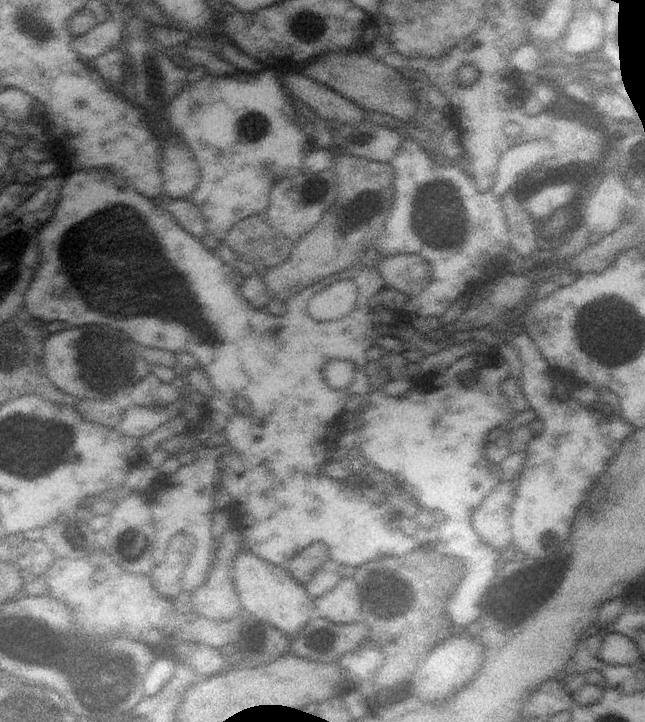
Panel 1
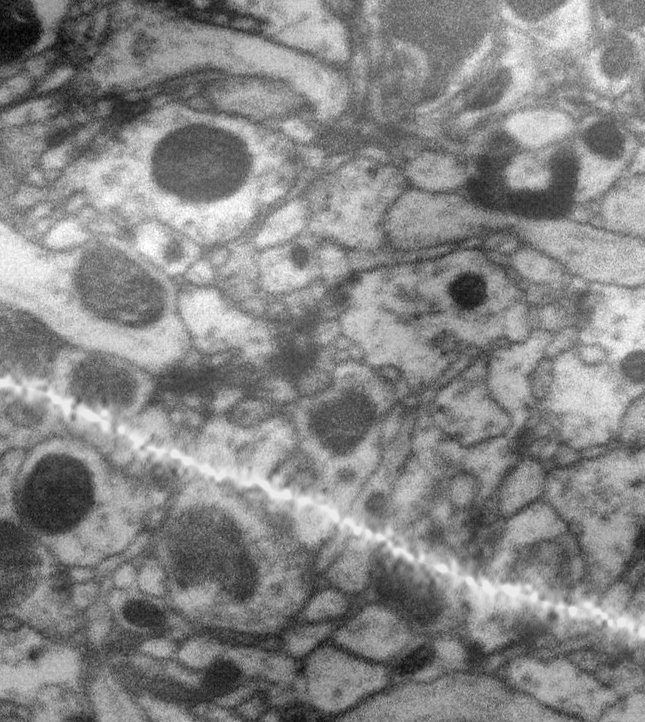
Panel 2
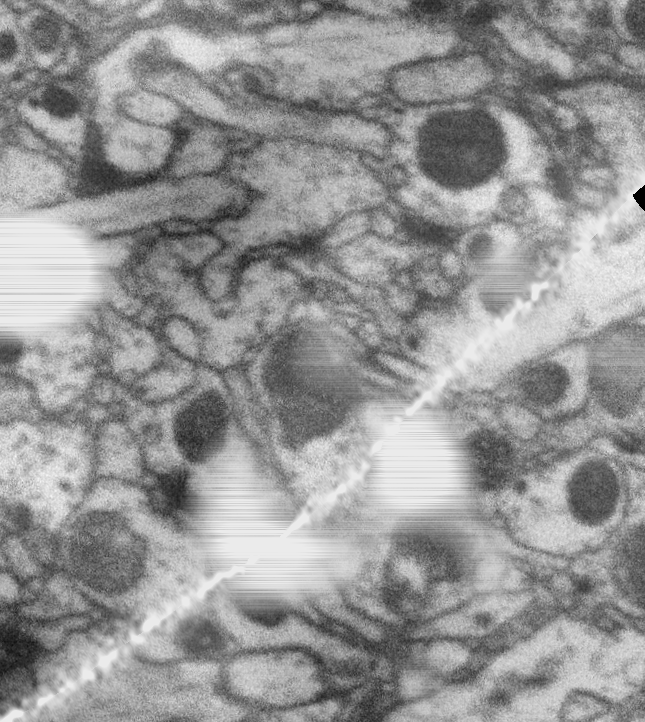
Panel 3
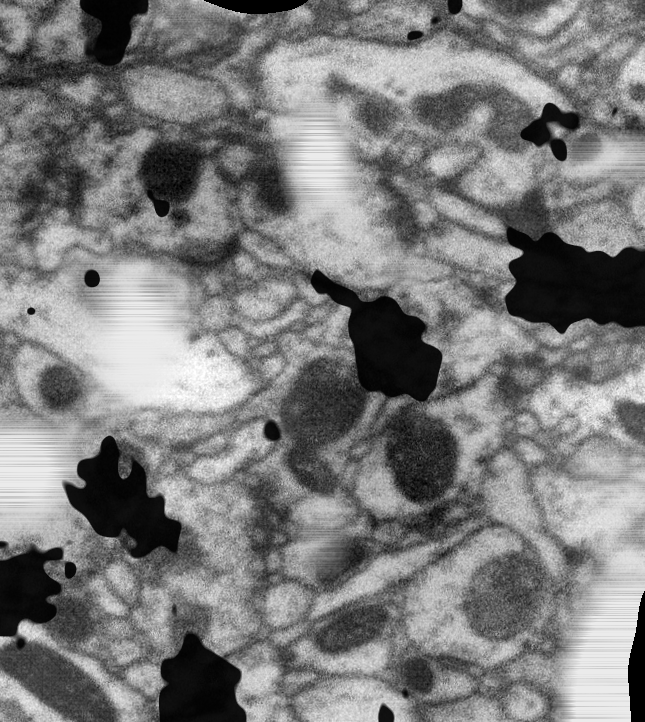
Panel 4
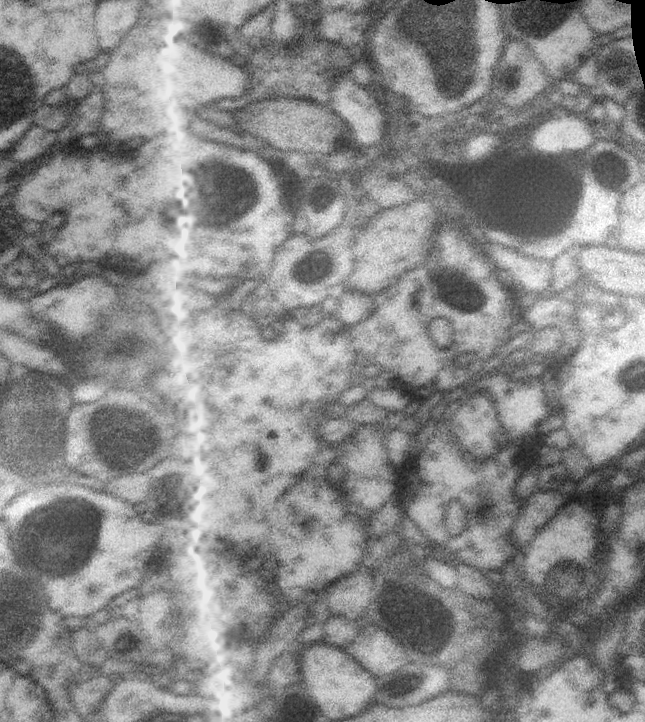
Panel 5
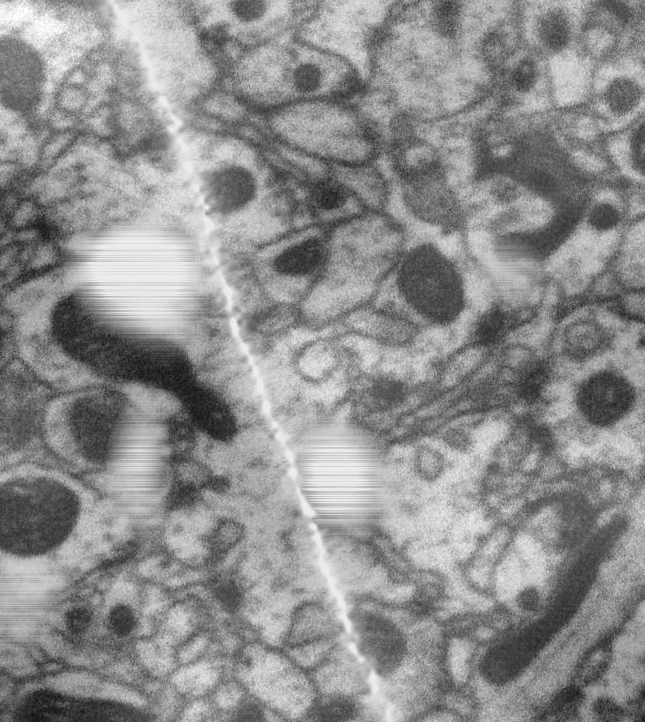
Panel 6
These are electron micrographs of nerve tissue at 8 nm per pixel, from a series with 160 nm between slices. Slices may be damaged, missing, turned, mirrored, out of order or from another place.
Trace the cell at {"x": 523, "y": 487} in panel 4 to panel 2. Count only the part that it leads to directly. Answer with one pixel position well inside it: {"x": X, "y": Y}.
{"x": 526, "y": 484}

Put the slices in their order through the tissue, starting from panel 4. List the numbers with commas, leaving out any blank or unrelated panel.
4, 3, 2, 5, 6, 1

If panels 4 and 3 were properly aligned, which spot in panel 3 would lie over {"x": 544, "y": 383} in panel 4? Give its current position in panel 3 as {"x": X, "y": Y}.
{"x": 84, "y": 338}

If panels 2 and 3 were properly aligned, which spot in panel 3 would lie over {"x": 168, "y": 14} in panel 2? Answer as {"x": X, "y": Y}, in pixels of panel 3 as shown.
{"x": 493, "y": 2}

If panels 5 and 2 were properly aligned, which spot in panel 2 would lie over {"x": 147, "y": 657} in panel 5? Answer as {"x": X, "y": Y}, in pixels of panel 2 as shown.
{"x": 140, "y": 615}

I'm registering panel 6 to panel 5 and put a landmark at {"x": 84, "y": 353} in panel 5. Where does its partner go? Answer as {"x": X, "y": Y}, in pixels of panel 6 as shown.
{"x": 71, "y": 338}

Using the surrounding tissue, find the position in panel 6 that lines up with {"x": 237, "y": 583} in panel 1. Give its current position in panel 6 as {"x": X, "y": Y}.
{"x": 230, "y": 656}

